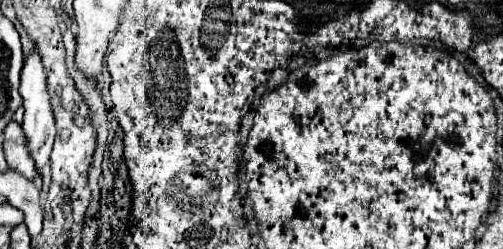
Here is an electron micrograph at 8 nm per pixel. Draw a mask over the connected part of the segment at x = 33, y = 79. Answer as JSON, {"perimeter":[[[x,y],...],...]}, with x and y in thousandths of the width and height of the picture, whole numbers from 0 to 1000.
{"perimeter":[[[64,209],[64,225],[48,249],[44,273],[44,313],[40,313],[40,386],[48,402],[48,538],[52,538],[52,586],[60,602],[60,635],[68,635],[72,651],[72,683],[83,707],[83,683],[99,635],[99,602],[107,578],[107,466],[103,466],[103,434],[99,434],[99,386],[91,369],[91,289],[83,273],[80,225],[72,209]]]}

